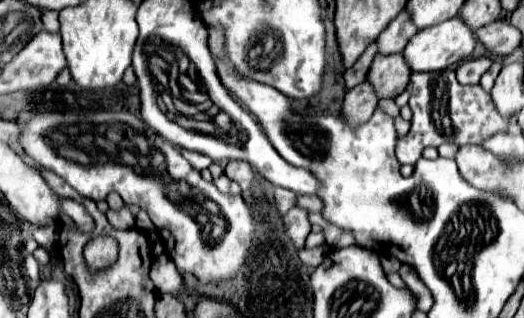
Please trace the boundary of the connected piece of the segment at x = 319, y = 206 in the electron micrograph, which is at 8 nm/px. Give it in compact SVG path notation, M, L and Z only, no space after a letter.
M297 196L297 204L307 208L309 212L321 212L323 210L323 200L317 196Z

